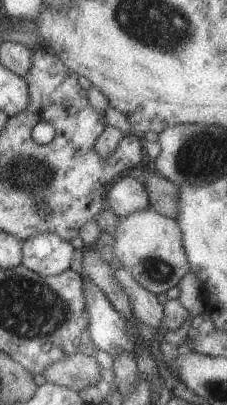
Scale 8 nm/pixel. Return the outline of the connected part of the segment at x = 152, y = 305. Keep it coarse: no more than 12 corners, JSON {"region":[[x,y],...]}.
{"region":[[115,269],[115,280],[129,298],[139,322],[161,328],[163,306],[139,286],[128,270]]}

